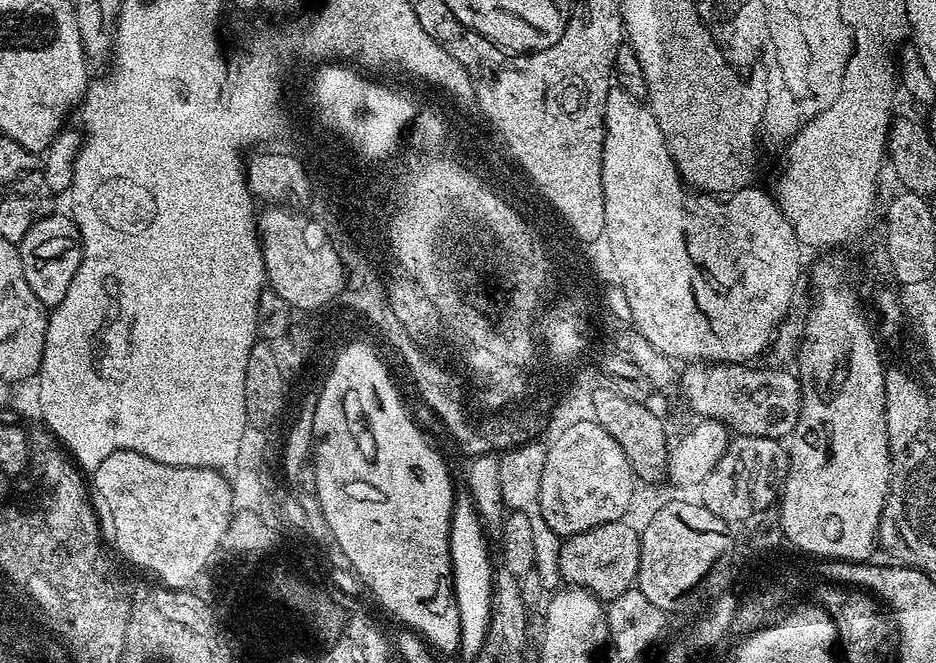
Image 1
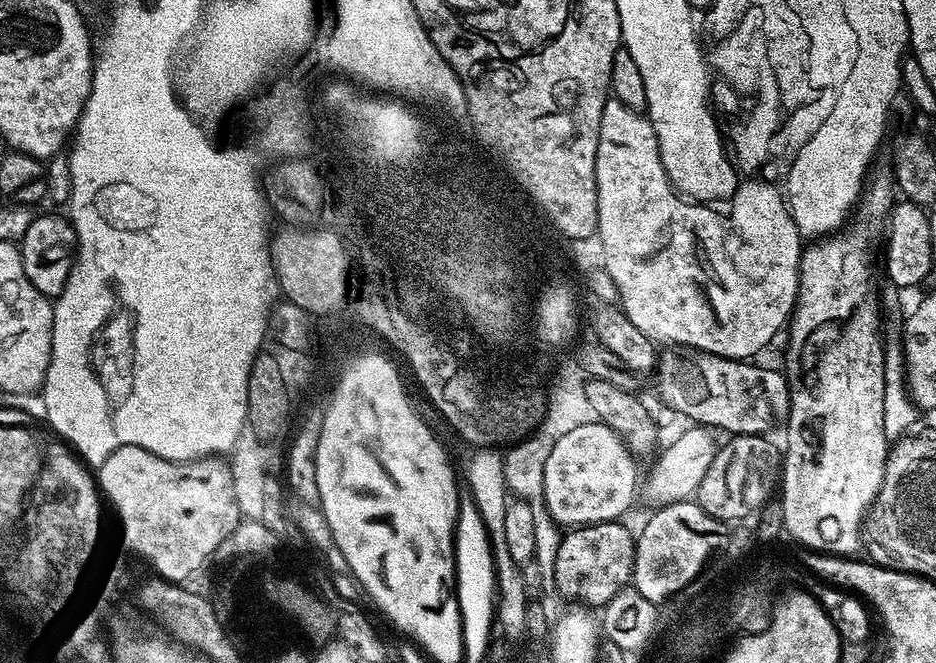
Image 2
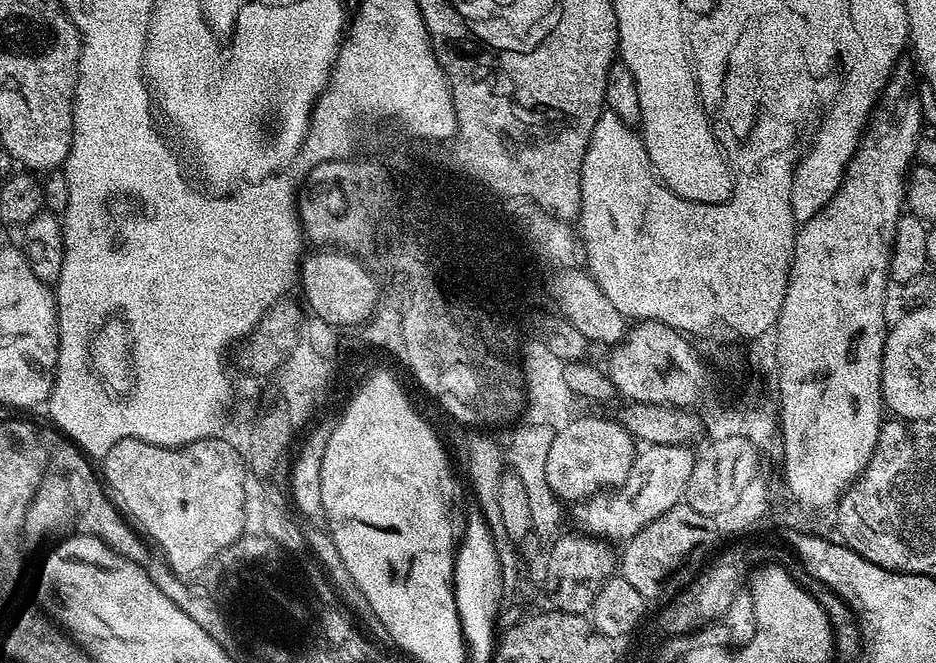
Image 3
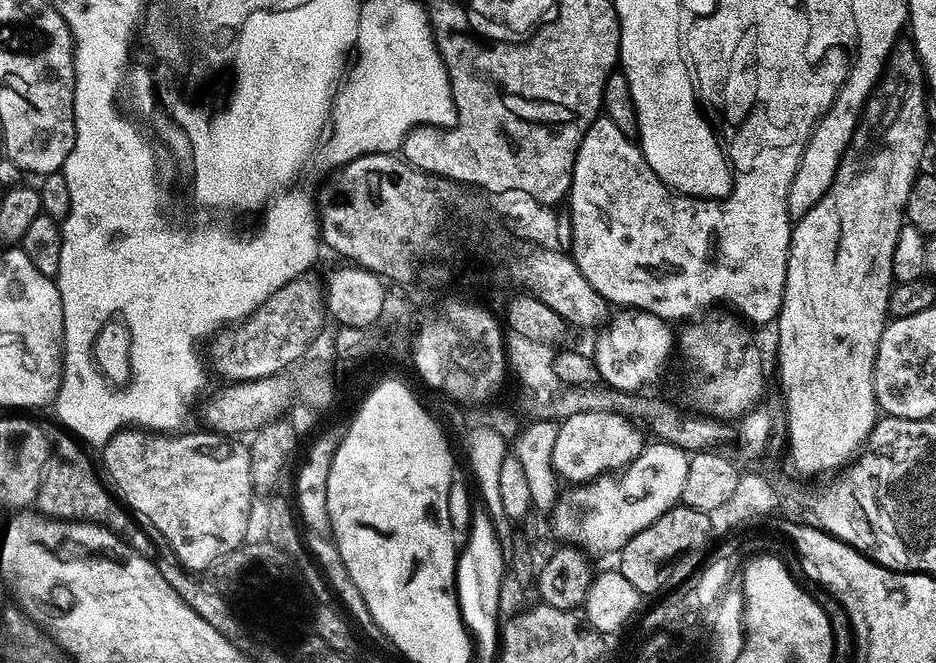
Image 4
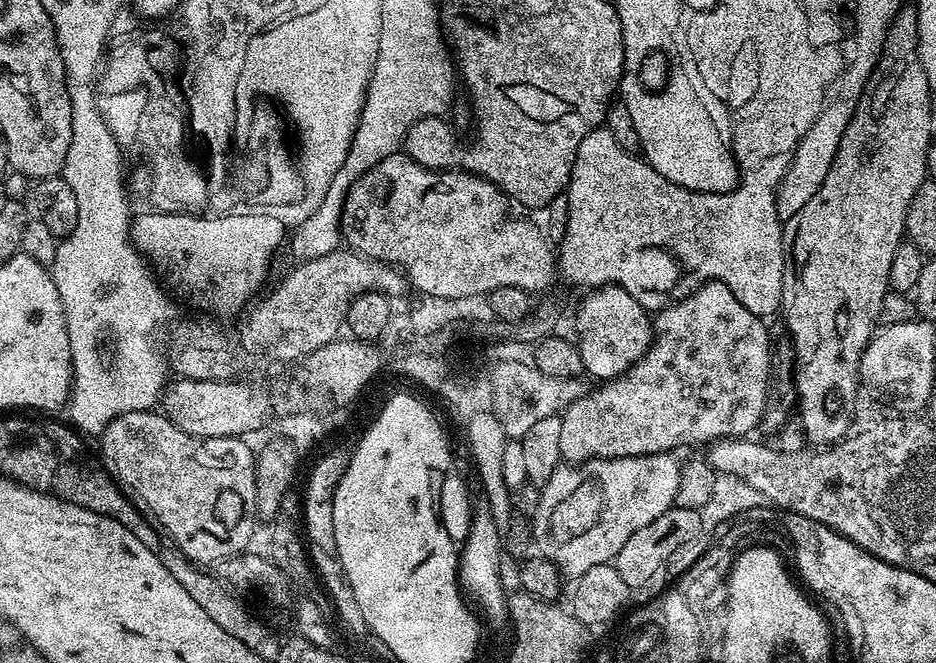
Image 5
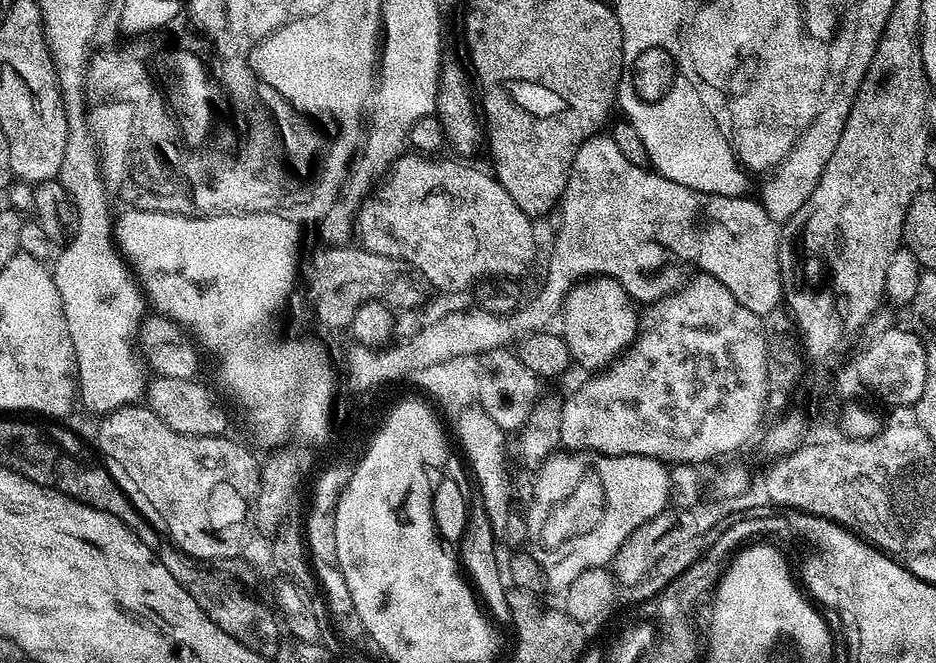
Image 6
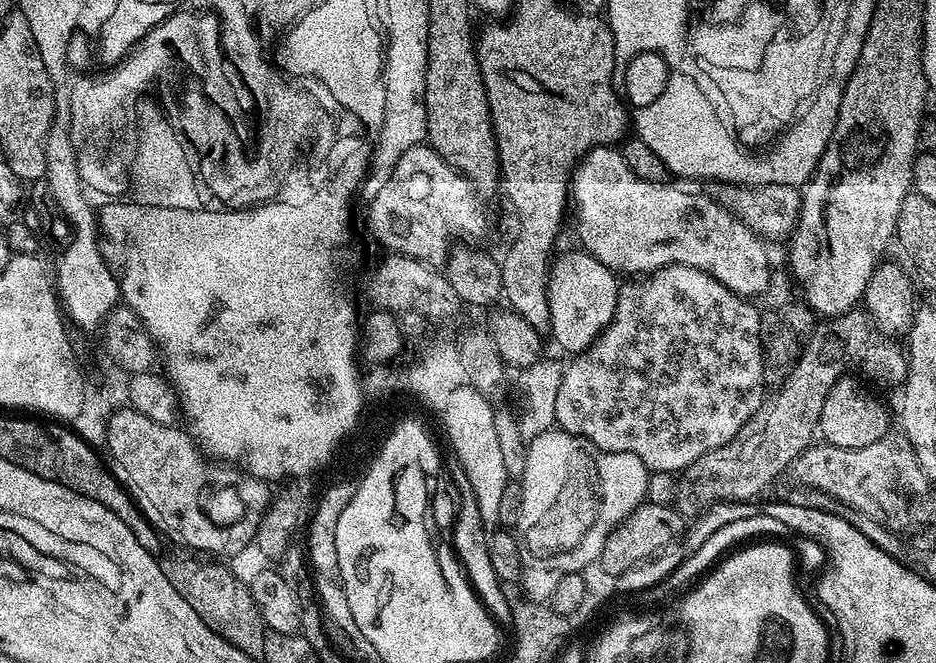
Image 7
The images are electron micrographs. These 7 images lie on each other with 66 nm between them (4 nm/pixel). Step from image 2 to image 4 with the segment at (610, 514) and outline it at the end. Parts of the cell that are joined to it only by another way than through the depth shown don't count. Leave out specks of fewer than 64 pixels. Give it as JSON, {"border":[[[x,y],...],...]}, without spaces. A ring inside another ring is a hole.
{"border":[[[616,412],[578,413],[564,418],[558,430],[558,438],[554,441],[554,470],[557,477],[561,481],[568,480],[564,482],[583,482],[627,468],[646,447],[646,439],[638,429],[640,428],[633,421]]]}

